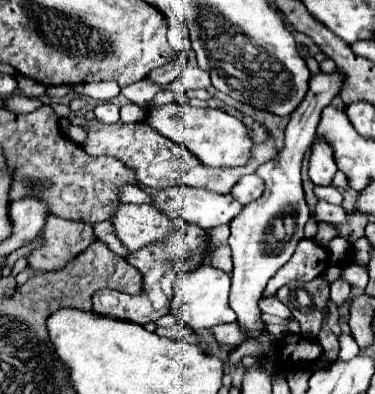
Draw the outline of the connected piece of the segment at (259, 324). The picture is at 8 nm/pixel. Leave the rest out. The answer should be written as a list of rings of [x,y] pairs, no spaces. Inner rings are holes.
[[[335,69],[333,73],[319,71],[309,79],[309,93],[299,109],[291,115],[291,121],[285,129],[285,147],[267,163],[257,169],[257,175],[265,181],[263,195],[245,205],[243,213],[231,221],[229,245],[233,251],[233,273],[231,273],[231,293],[229,305],[237,313],[237,323],[249,333],[249,339],[259,339],[267,333],[267,325],[261,319],[261,309],[257,307],[267,281],[293,257],[297,243],[303,239],[305,223],[311,219],[311,211],[305,203],[303,181],[301,181],[301,161],[315,141],[315,129],[321,117],[323,107],[339,95],[345,75]],[[277,219],[293,219],[293,233],[289,237],[273,237],[273,225]]]

